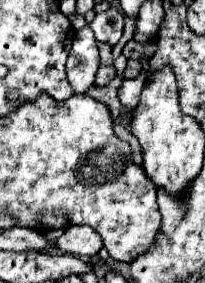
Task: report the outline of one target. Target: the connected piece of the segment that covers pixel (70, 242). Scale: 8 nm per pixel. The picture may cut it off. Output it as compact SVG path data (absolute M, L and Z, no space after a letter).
M69 226L63 236L55 244L63 254L73 254L73 256L95 256L101 248L103 242L99 240L97 234L89 226Z

